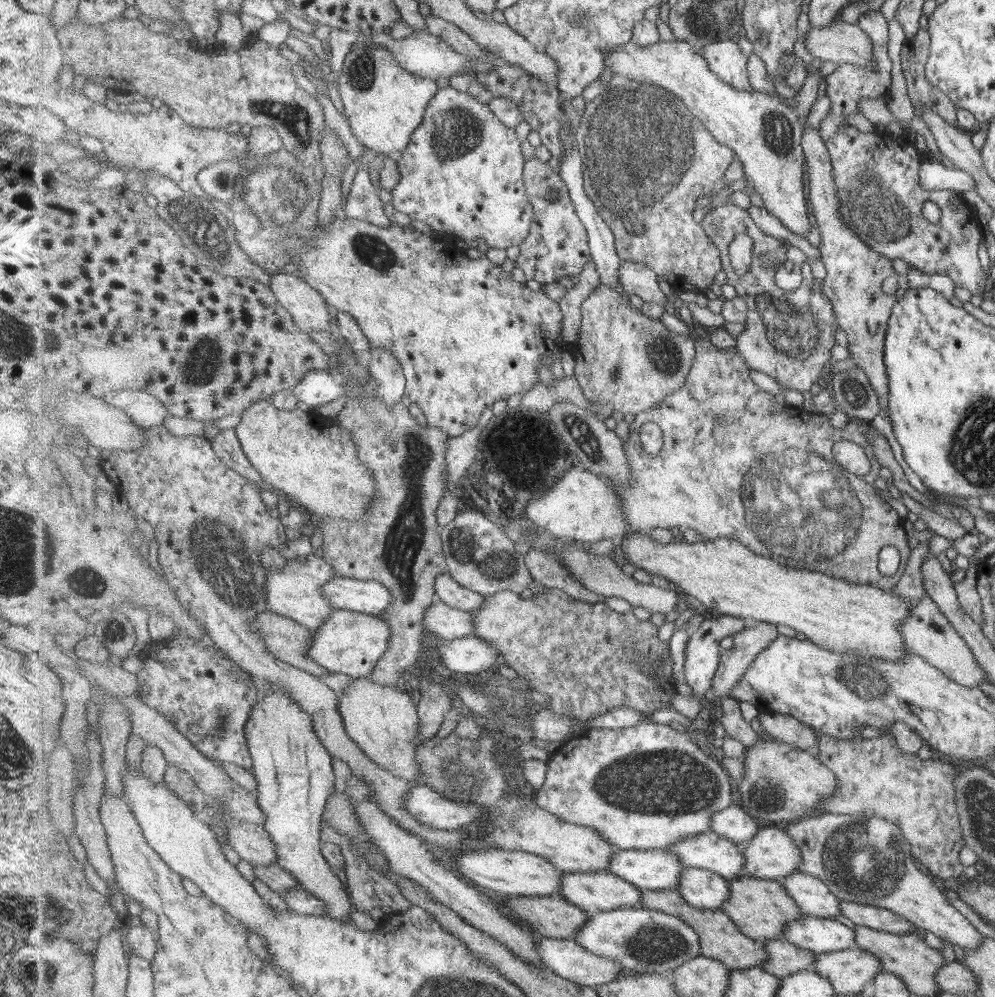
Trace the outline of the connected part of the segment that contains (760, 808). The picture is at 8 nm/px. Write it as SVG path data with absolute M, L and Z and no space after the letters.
M778 739L763 740L748 747L744 757L745 777L739 782L738 788L742 797L742 806L755 818L761 826L775 823L776 821L800 820L816 814L823 798L831 797L837 787L839 778L827 766L824 766L815 756L815 752L804 751L800 747L790 745Z

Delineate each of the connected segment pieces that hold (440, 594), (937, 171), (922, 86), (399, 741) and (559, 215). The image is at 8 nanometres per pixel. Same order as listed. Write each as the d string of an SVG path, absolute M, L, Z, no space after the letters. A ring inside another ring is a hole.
M448 572L437 576L435 590L437 599L459 610L476 611L487 601L487 597L457 584Z
M929 159L921 161L919 166L919 186L925 191L936 192L969 192L974 183L964 171L945 168L940 163Z
M918 28L917 32L906 39L899 52L899 66L905 80L908 98L914 115L921 115L919 105L930 108L939 116L956 127L956 109L953 103L938 88L934 88L924 75L927 62L929 35L926 29Z
M356 677L338 700L347 734L374 762L413 785L420 784L423 778L417 753L426 744L425 740L419 740L419 703L415 701L403 686L384 686L367 677Z
M533 158L526 162L524 184L534 218L531 232L519 246L517 266L524 271L527 280L537 281L540 285L557 282L560 276L578 278L589 264L592 252L588 230L574 208L574 200L561 175L547 162Z

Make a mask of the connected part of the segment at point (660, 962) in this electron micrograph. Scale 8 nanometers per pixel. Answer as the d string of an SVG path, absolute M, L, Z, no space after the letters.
M642 906L594 914L573 939L597 956L621 962L628 972L670 974L683 963L703 954L699 934L691 924L677 916Z

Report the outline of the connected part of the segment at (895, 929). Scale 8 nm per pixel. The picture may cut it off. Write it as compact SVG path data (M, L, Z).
M841 900L840 910L841 915L851 920L855 925L863 925L895 934L917 932L913 924L907 922L903 916L877 906Z

